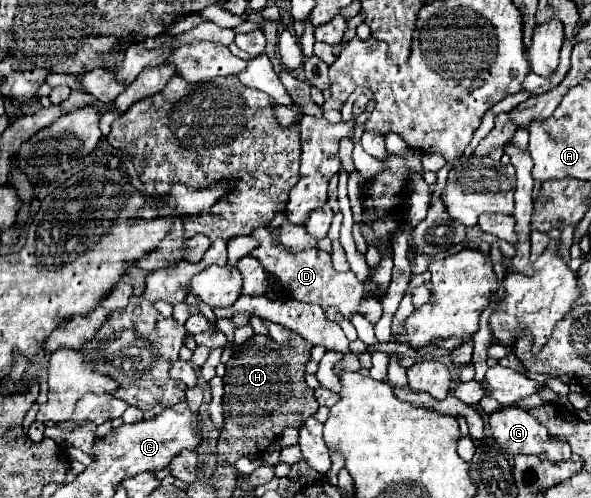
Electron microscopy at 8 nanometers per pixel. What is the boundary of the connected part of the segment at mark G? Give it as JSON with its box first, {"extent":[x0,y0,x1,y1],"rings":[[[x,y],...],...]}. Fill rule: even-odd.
{"extent":[489,408,571,462],"rings":[[[503,408],[499,412],[493,412],[489,416],[489,426],[491,432],[497,440],[497,444],[503,448],[503,452],[517,456],[517,454],[537,454],[543,460],[551,460],[551,462],[565,462],[571,458],[571,446],[565,442],[559,442],[555,438],[551,438],[549,430],[545,426],[541,426],[529,412],[521,410],[521,408]]]}

